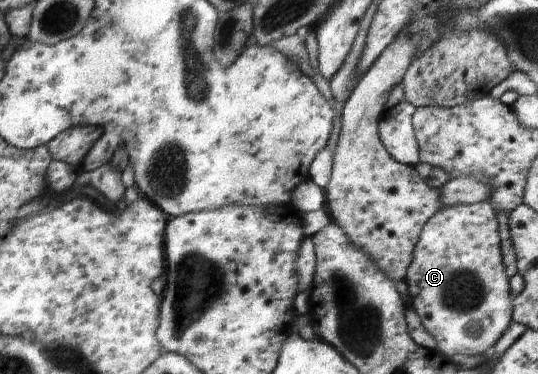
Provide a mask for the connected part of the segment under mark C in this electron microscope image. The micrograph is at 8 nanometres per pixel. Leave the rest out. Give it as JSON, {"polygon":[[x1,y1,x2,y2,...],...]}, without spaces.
{"polygon":[[483,201,442,206,429,219,421,231,420,241,413,251,413,263,404,281,408,287,410,306,422,322,422,328,436,340,436,351,449,358,455,354,482,355,484,350,497,345,505,335,512,322,512,300,508,292,512,284,508,284,508,278,497,214,489,201]]}

